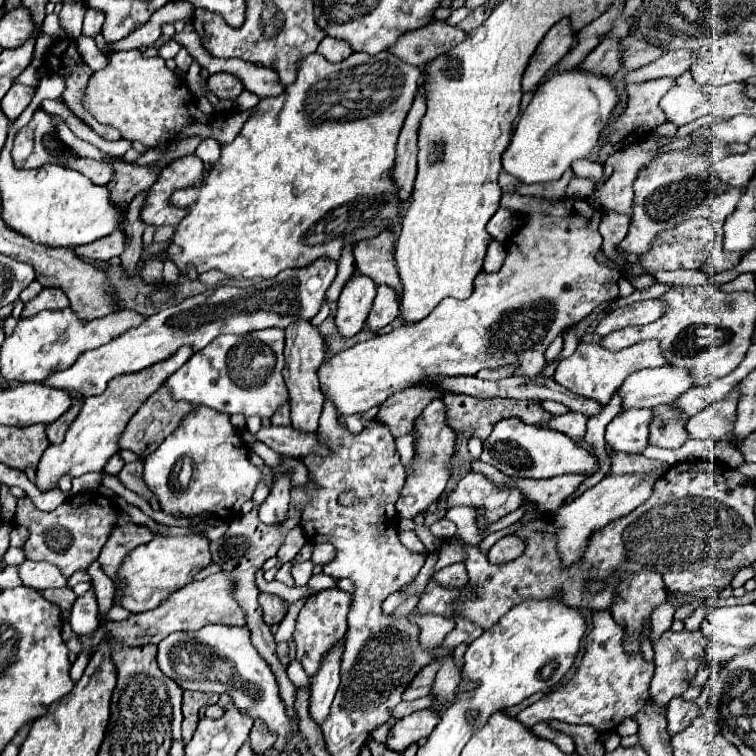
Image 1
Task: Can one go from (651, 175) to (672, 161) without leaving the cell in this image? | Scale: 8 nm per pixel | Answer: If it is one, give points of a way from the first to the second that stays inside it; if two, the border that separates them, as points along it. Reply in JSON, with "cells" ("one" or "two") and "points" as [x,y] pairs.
{"cells":"one","points":[[670,176]]}

